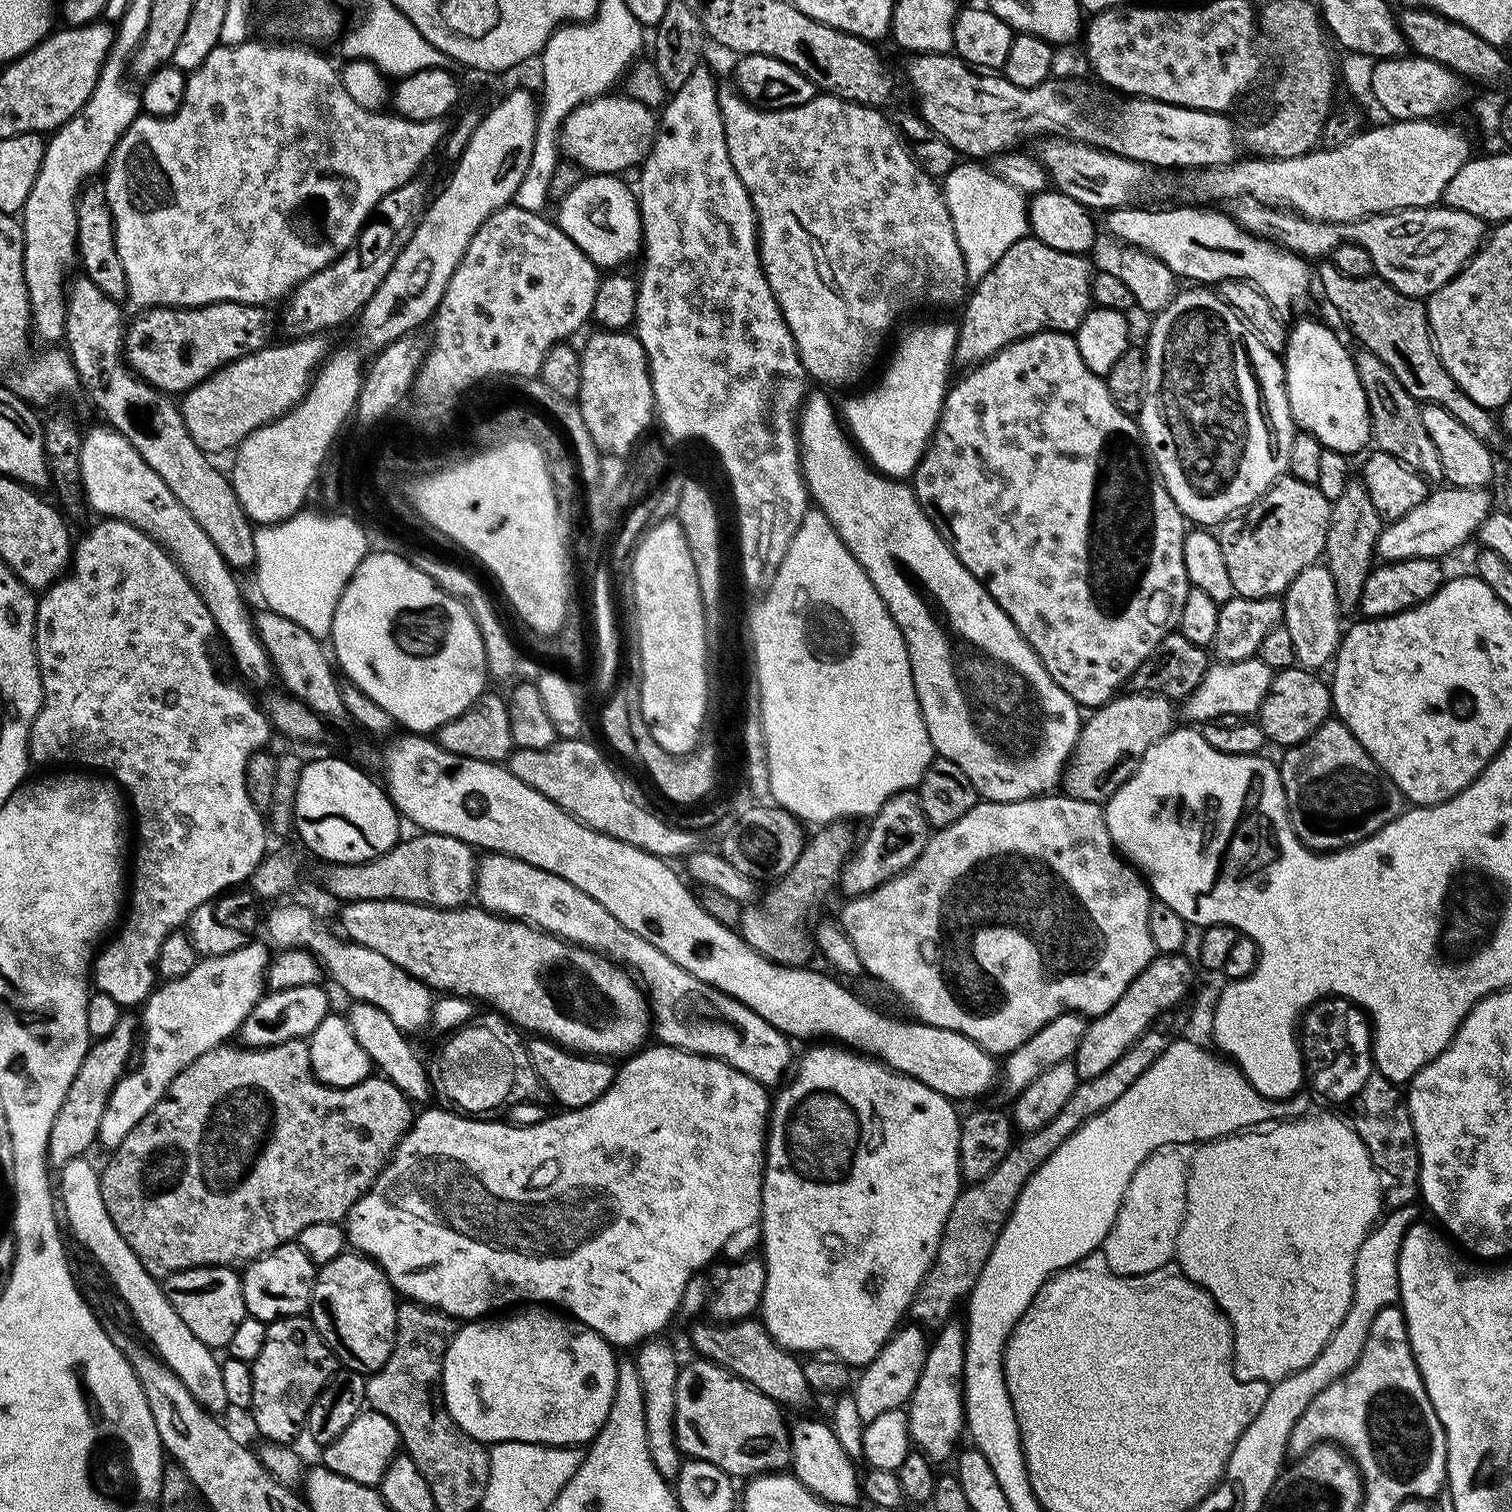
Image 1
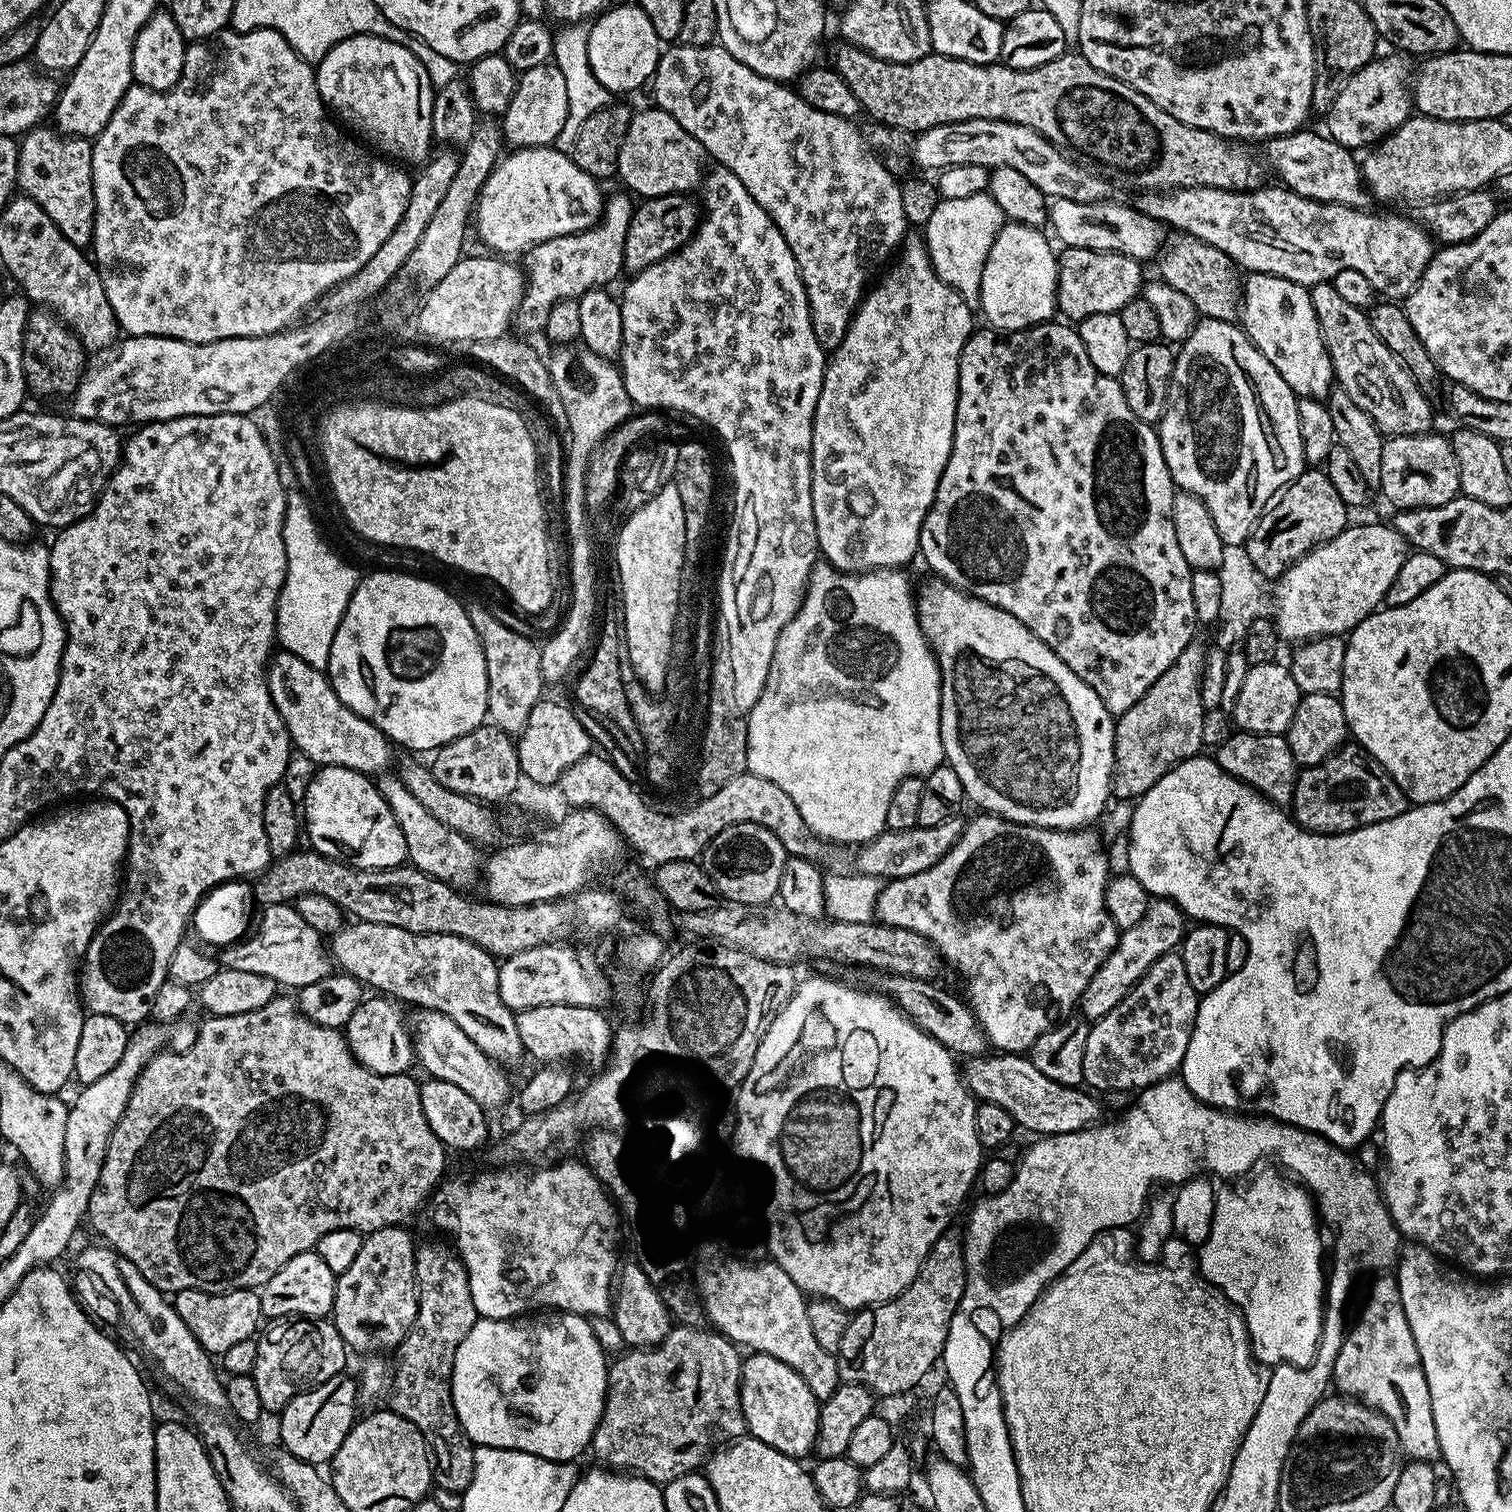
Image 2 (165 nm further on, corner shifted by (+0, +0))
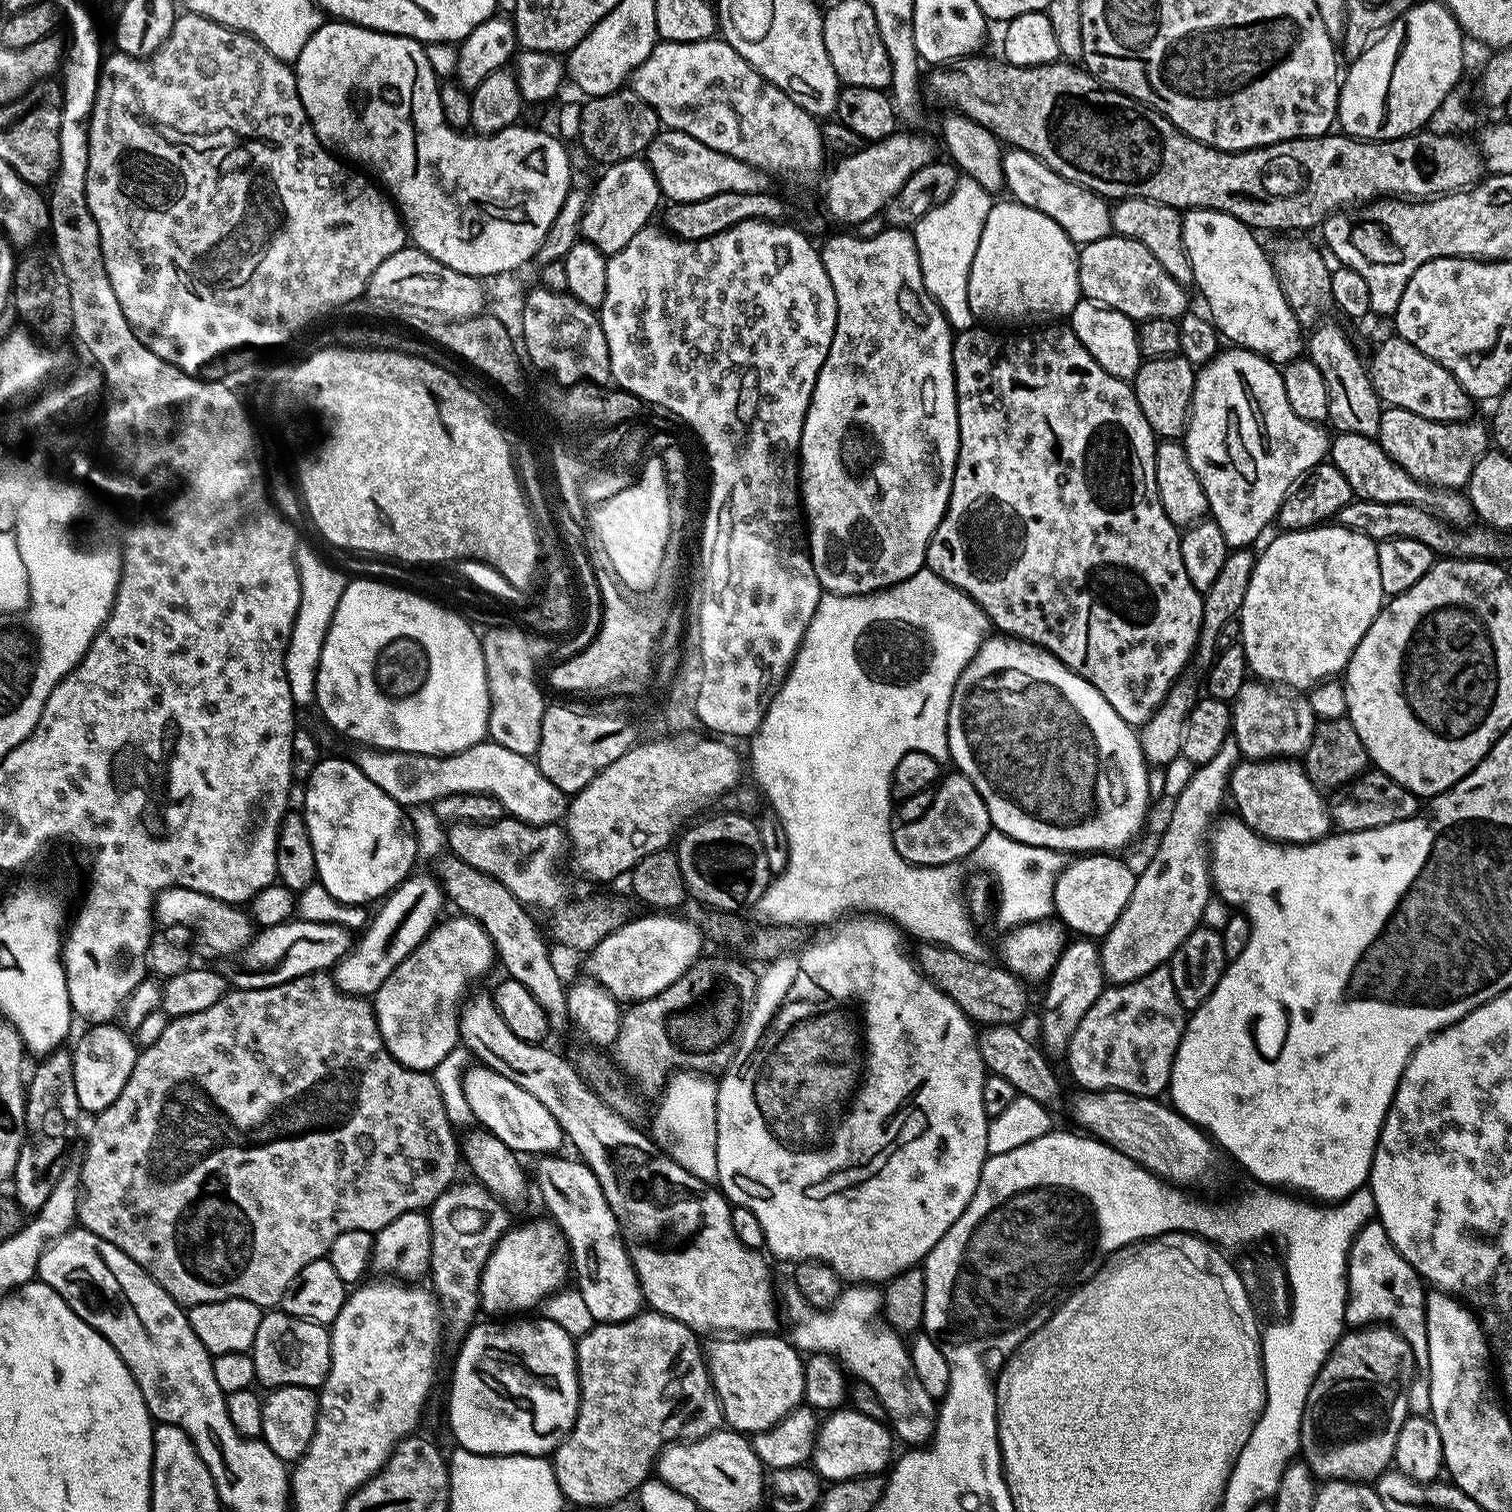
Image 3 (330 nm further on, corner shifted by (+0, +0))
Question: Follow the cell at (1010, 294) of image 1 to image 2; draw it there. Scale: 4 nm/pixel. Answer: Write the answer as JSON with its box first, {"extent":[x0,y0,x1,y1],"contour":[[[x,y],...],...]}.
{"extent":[1056,247,1146,322],"contour":[[[1069,247],[1063,251],[1058,256],[1060,273],[1056,283],[1056,307],[1061,317],[1069,316],[1064,318],[1079,322],[1090,314],[1119,312],[1122,306],[1126,306],[1126,302],[1141,295],[1146,280],[1146,275],[1140,269],[1143,268],[1141,261],[1117,252],[1095,252]]]}

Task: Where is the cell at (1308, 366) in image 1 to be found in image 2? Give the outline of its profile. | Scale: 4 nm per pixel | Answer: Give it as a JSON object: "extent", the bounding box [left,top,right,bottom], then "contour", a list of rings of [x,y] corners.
{"extent":[1242,272,1334,398],"contour":[[[1248,272],[1242,284],[1242,327],[1297,397],[1324,398],[1332,391],[1334,373],[1330,354],[1322,342],[1311,291],[1305,285],[1270,274]]]}

